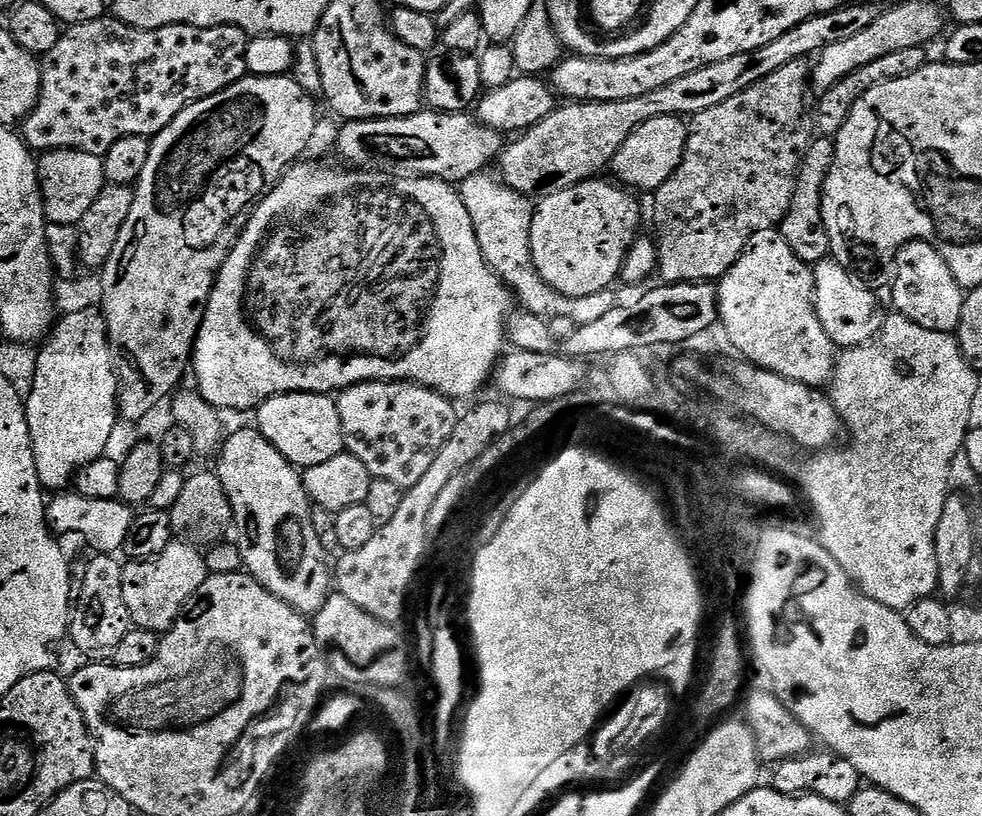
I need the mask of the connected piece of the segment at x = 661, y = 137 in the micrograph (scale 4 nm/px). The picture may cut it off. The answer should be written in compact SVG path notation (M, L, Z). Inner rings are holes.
M681 117L650 118L650 122L638 126L628 135L626 142L622 142L618 154L610 165L610 172L613 172L611 175L629 189L641 188L648 194L655 193L656 189L664 185L666 178L670 178L670 174L674 174L674 170L678 170L686 150L687 137L688 124Z

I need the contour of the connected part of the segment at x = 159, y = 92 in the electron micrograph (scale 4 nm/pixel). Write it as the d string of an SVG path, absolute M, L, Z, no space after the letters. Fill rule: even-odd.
M101 18L94 22L82 22L65 27L60 33L58 46L50 50L42 58L40 66L40 97L36 107L32 109L29 116L25 116L22 121L22 139L33 153L43 154L69 148L70 150L82 150L86 154L104 157L122 138L131 136L147 136L149 138L158 135L163 128L170 126L174 118L178 118L180 111L193 100L201 100L207 96L213 96L221 92L226 86L234 86L243 76L249 75L248 63L246 62L246 50L248 49L249 33L242 31L236 24L227 24L226 26L210 26L209 28L199 28L189 24L171 24L161 28L132 28L129 24L124 24L121 20L115 18Z

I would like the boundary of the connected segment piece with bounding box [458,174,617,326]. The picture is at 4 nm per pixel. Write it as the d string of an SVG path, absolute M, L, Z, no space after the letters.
M488 175L471 176L459 181L458 191L470 214L470 222L474 222L474 234L478 234L478 246L482 246L485 264L511 289L515 303L517 300L529 316L540 316L549 322L573 320L573 325L576 326L598 322L598 318L605 317L610 314L610 310L617 308L615 291L599 292L587 300L572 300L569 296L559 296L541 278L530 250L533 201L522 193L515 192L513 188L506 187L503 180L495 175Z

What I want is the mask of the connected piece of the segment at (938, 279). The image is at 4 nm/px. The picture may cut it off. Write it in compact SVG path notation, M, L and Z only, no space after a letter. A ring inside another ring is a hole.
M911 240L896 256L896 279L890 285L895 311L918 326L935 332L955 333L964 309L965 289L950 274L950 266L925 240Z

